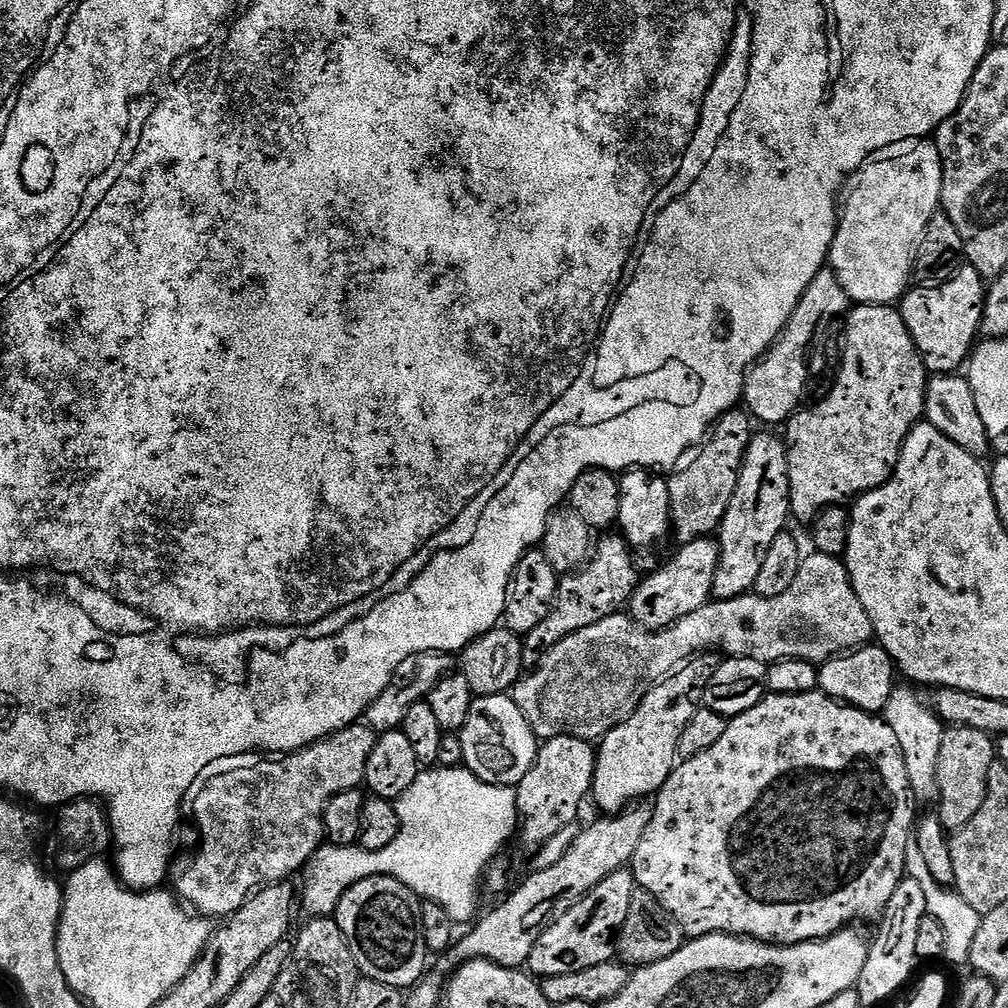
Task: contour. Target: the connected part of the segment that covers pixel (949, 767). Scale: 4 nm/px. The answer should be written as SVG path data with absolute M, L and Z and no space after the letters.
M949 727L945 729L942 740L942 749L939 751L939 762L937 764L937 771L939 779L942 778L940 784L940 809L938 815L941 823L949 833L955 834L959 830L964 829L974 816L980 810L984 800L987 796L987 781L988 771L998 758L998 748L993 740L993 737L978 728L972 727Z

